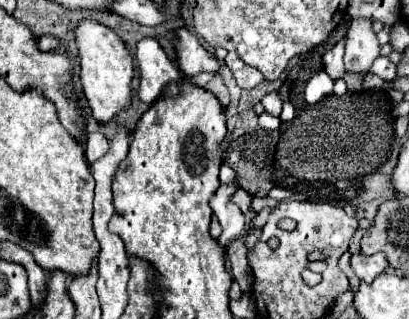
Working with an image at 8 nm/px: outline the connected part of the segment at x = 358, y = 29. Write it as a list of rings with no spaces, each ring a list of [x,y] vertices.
[[[351,19],[345,41],[345,67],[349,73],[367,73],[381,45],[373,31],[371,19]]]

